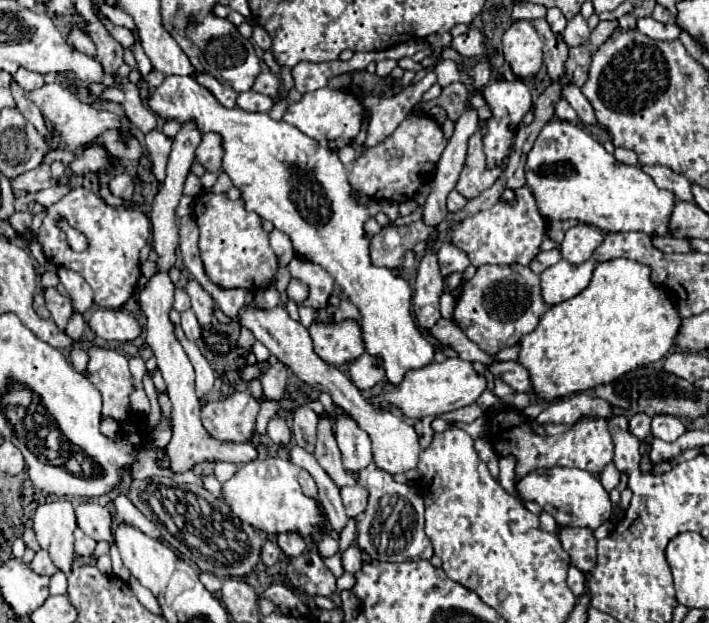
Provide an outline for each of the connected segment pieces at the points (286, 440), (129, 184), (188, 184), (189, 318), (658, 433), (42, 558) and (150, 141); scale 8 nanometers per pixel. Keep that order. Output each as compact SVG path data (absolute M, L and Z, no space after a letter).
M275 417L275 419L269 421L267 435L269 435L269 439L271 439L277 447L281 447L281 449L289 447L289 443L291 443L291 429L289 429L287 423L285 423L283 419L279 419L279 417Z
M127 173L115 175L109 181L109 189L119 199L131 199L131 195L133 195L133 179L131 179L131 175L127 175Z
M189 175L187 177L187 181L185 181L185 195L191 195L191 197L195 197L195 195L199 195L203 191L203 187L201 187L201 181L199 181L199 177L197 175Z
M191 309L181 313L181 329L183 329L183 333L189 341L199 341L201 339L201 325L199 325L199 321L197 321L197 317Z
M655 415L651 423L651 433L661 441L675 441L685 433L685 425L675 415Z
M37 551L37 555L35 555L35 559L29 563L29 567L37 573L37 575L47 575L47 577L51 577L53 573L57 573L57 567L51 563L51 559L49 559L49 553L47 551Z
M153 129L153 131L145 133L145 145L147 145L151 159L153 159L153 173L159 179L159 183L163 183L167 157L169 157L169 151L171 151L171 137L167 137L159 129Z

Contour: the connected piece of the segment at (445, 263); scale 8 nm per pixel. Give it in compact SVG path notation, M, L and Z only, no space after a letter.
M443 243L441 249L437 251L437 257L439 257L439 267L443 277L447 277L453 271L463 273L469 267L469 257L453 243Z

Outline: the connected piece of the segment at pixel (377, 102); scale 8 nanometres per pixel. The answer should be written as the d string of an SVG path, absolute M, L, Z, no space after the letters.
M431 71L421 81L411 83L405 91L393 97L365 93L363 105L371 109L371 121L367 127L367 139L363 147L373 147L381 143L381 139L387 139L399 127L399 123L407 117L413 105L421 99L421 95L435 83L437 83L437 75Z

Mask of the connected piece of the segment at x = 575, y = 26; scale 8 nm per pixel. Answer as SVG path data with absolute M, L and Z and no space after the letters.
M575 15L569 23L567 29L563 31L563 41L569 47L577 47L583 45L589 39L589 29L587 29L587 21L581 15Z

